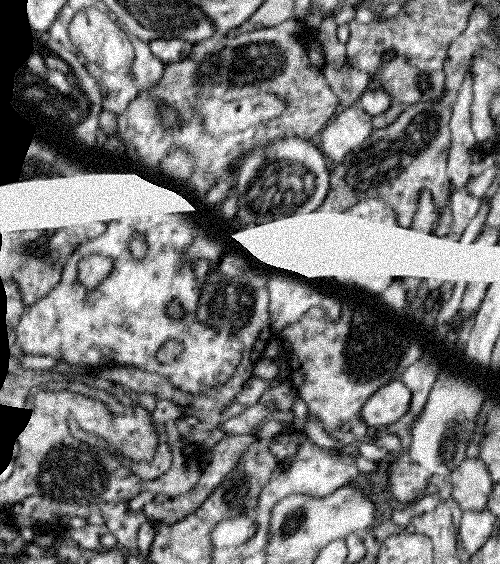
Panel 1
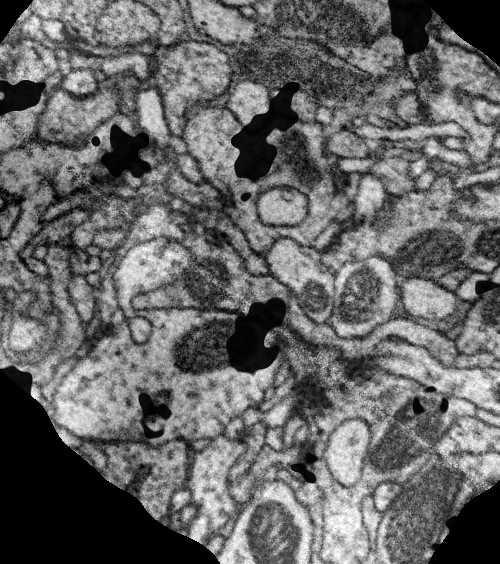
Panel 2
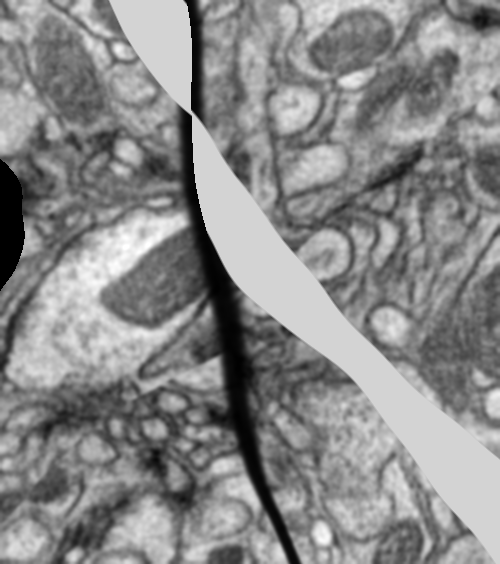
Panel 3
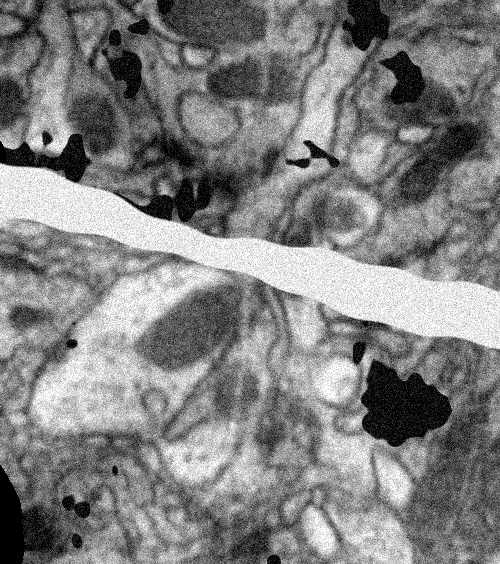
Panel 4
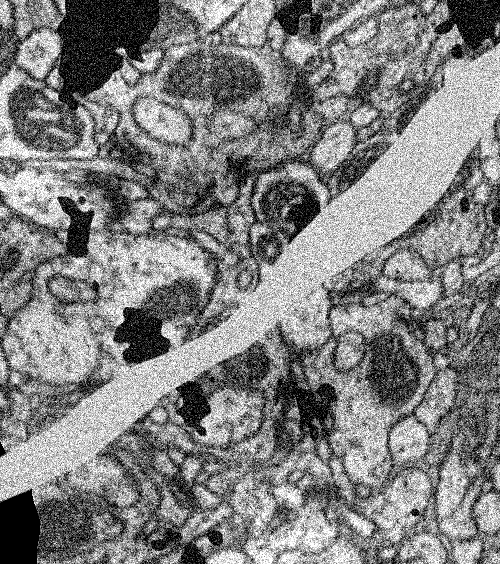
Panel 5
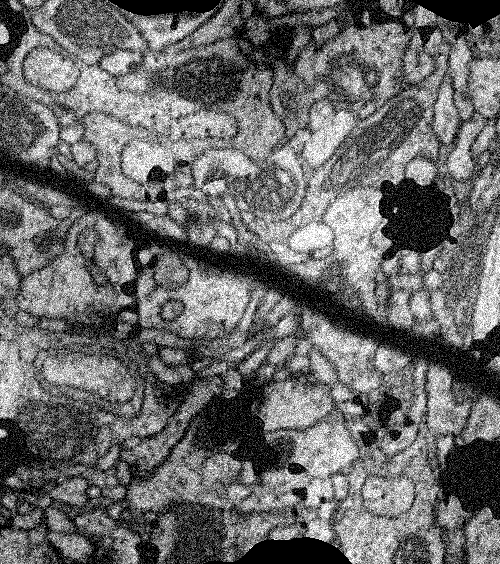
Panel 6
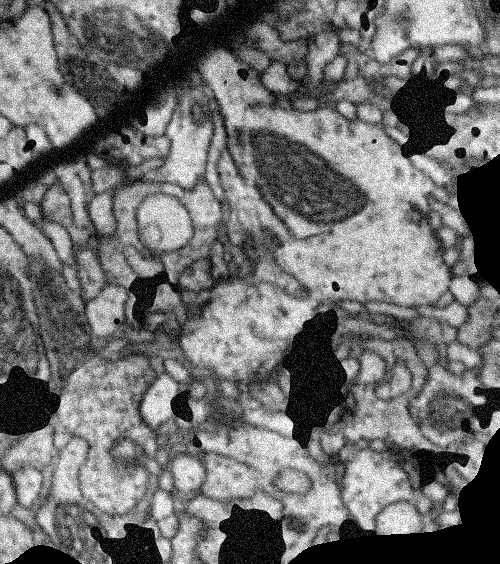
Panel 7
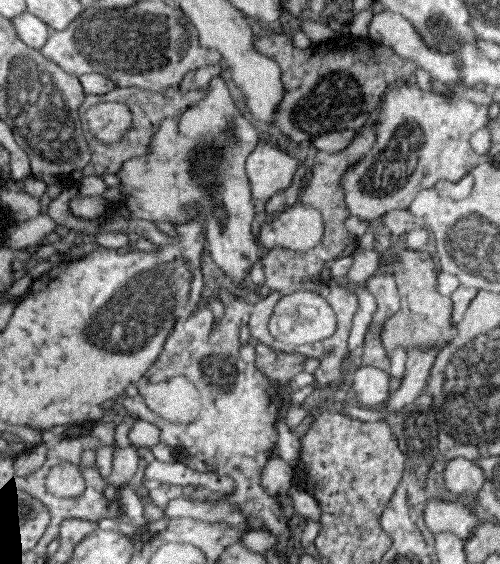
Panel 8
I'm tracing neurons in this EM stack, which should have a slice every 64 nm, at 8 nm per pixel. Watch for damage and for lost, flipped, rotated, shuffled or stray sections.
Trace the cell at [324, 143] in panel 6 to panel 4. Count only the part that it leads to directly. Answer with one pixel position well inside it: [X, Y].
[367, 153]

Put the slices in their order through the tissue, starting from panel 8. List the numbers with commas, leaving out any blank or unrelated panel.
8, 3, 7, 4, 2, 5, 1, 6

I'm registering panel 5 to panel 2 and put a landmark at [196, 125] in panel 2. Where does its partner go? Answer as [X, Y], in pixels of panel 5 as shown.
[364, 474]

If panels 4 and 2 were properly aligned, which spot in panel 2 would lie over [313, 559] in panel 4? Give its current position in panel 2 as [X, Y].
[125, 108]

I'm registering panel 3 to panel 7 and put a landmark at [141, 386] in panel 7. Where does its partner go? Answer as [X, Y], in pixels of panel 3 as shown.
[313, 419]

